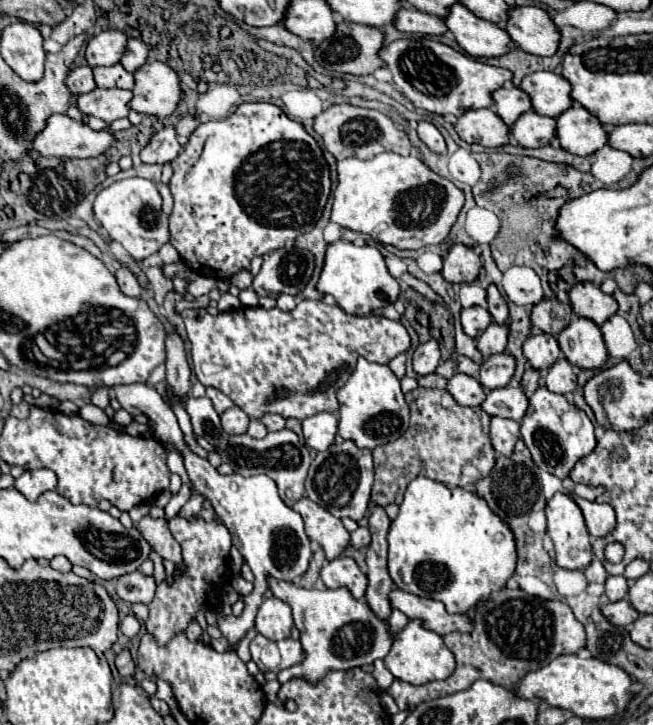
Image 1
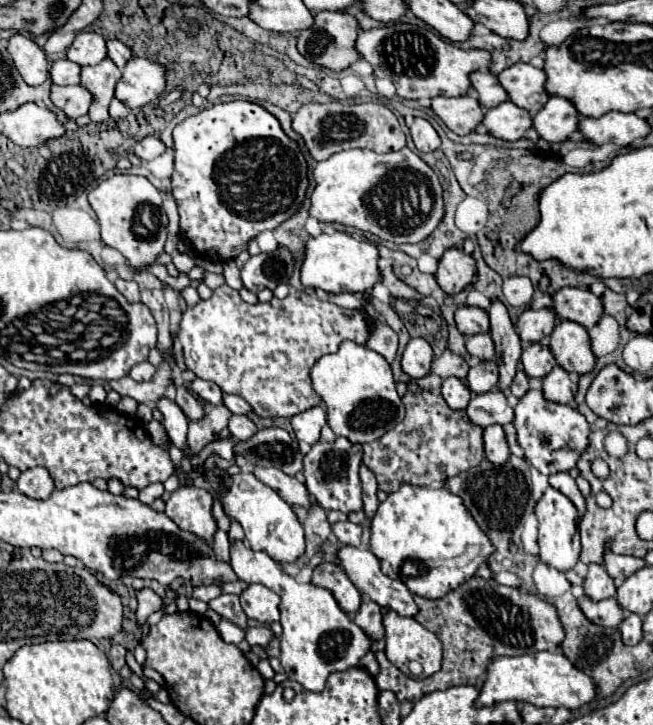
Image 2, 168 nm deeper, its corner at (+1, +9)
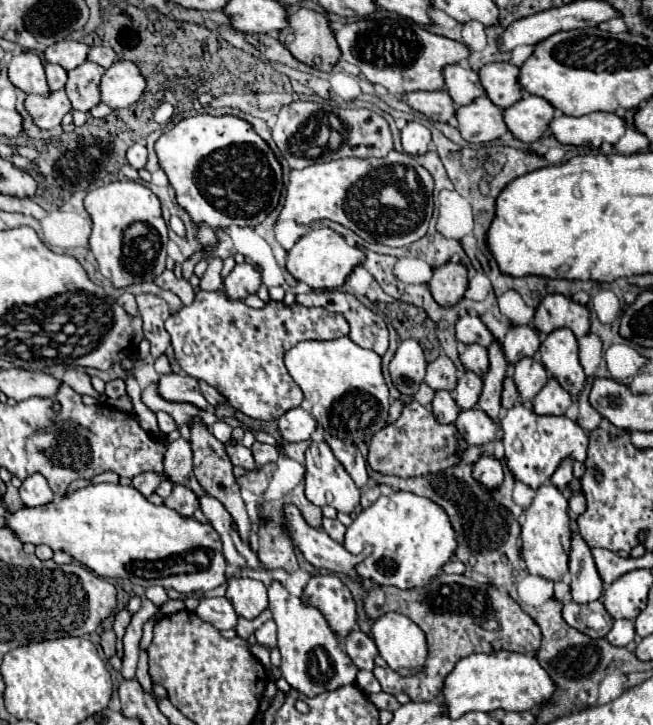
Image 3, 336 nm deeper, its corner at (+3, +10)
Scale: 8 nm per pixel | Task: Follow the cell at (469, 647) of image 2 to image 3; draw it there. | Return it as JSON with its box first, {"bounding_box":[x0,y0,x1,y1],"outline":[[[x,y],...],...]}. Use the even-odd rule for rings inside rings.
{"bounding_box":[365,575,541,701],"outline":[[[439,575],[427,587],[421,589],[397,589],[379,587],[365,599],[365,611],[371,619],[379,619],[383,613],[397,611],[417,623],[429,643],[429,657],[425,669],[417,675],[401,677],[399,673],[383,667],[375,667],[373,673],[385,693],[407,693],[411,701],[439,701],[445,677],[455,669],[457,661],[473,653],[493,651],[519,651],[535,655],[541,647],[541,629],[533,617],[529,617],[521,605],[509,595],[497,591],[493,585],[477,583],[465,575]]]}

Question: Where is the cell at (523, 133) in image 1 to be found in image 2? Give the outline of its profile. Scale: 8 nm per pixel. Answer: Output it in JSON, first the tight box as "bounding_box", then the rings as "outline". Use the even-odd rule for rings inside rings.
{"bounding_box":[481,100,531,140],"outline":[[[505,100],[495,108],[485,110],[481,122],[493,138],[499,140],[519,140],[531,128],[531,114],[519,110],[513,102]]]}

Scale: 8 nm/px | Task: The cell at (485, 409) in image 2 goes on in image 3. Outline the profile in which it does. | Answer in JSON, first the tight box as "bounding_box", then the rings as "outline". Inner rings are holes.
{"bounding_box":[455,409,499,445],"outline":[[[463,409],[455,421],[459,433],[465,437],[469,445],[483,445],[495,439],[499,431],[499,421],[493,421],[487,413],[481,413],[481,409]]]}

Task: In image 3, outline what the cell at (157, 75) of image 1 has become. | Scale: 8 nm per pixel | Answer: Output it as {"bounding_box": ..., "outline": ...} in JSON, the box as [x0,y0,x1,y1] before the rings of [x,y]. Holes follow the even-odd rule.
{"bounding_box":[99,61,145,107],"outline":[[[117,61],[105,71],[99,89],[101,101],[109,107],[131,107],[145,91],[145,77],[131,61]]]}

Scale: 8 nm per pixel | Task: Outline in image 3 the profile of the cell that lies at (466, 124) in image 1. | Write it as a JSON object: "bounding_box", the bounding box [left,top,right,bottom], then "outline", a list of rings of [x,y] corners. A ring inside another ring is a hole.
{"bounding_box":[405,91,457,123],"outline":[[[415,91],[405,95],[405,101],[419,113],[427,115],[433,121],[439,123],[447,123],[453,119],[453,113],[457,113],[457,107],[453,105],[453,101],[449,101],[449,93],[445,91]]]}

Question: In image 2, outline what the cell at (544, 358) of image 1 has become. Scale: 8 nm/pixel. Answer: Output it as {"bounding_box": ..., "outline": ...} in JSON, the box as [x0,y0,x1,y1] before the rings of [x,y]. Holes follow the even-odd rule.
{"bounding_box":[521,344,557,378],"outline":[[[527,344],[521,354],[521,364],[529,378],[543,378],[557,366],[549,346],[541,344]]]}

